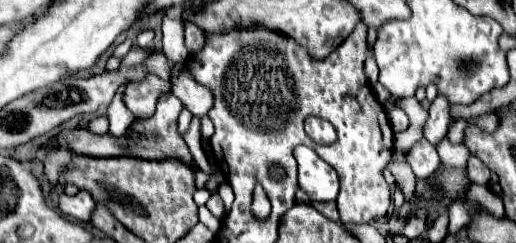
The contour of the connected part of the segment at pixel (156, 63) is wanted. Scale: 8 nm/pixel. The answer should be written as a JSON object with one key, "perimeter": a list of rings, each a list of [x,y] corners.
{"perimeter":[[[158,51],[144,62],[149,72],[156,74],[162,79],[169,79],[174,63],[169,61],[162,51]]]}

